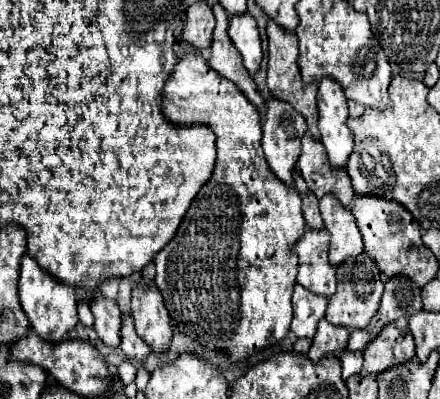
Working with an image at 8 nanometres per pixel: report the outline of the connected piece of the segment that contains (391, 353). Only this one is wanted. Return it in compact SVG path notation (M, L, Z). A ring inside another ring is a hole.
M400 318L382 328L382 332L364 348L362 374L380 374L388 366L414 358L414 340L408 330L408 320Z

